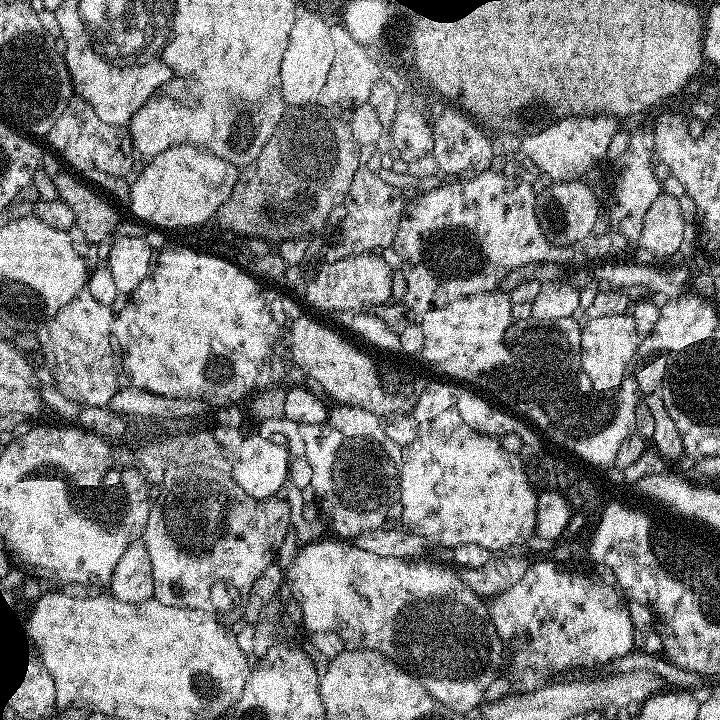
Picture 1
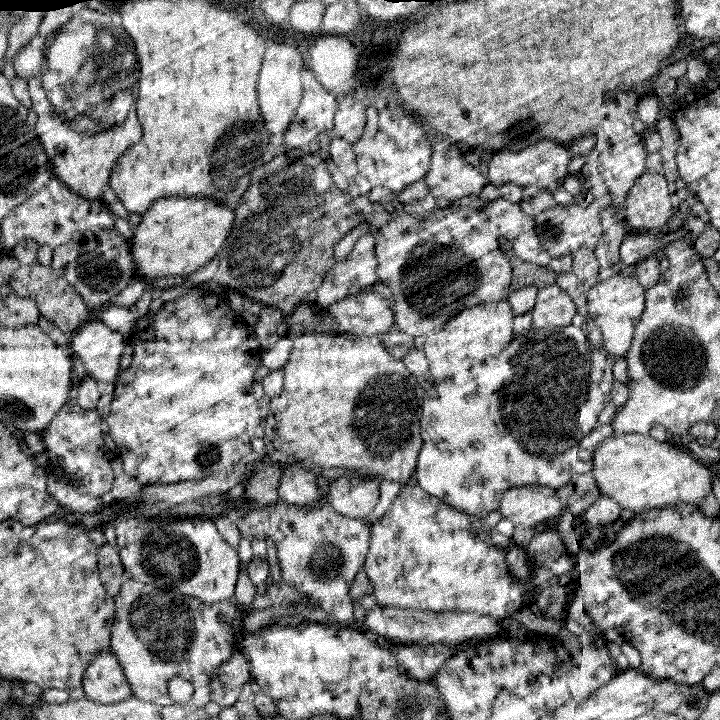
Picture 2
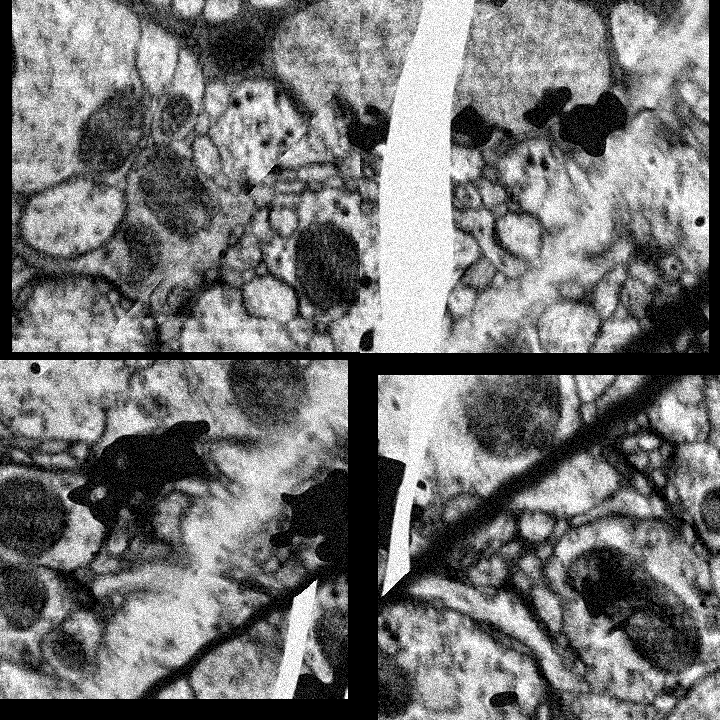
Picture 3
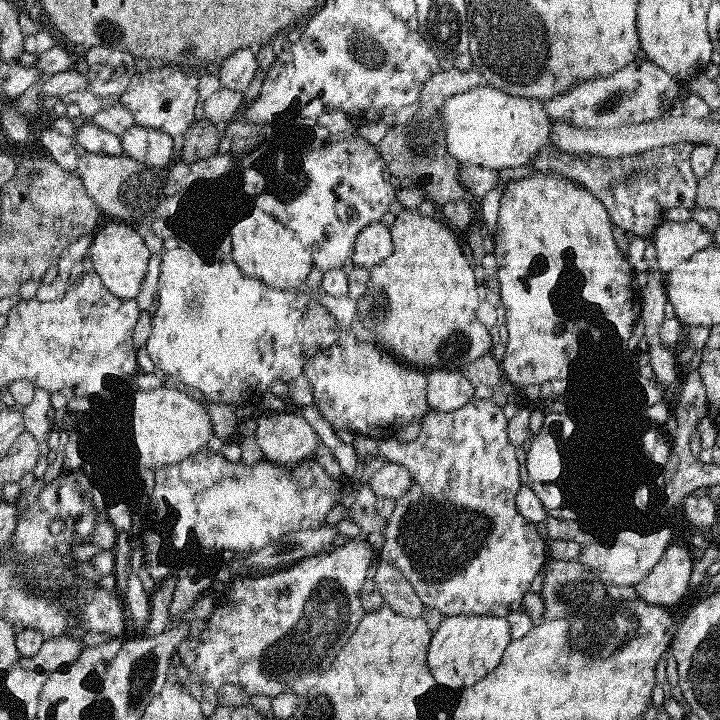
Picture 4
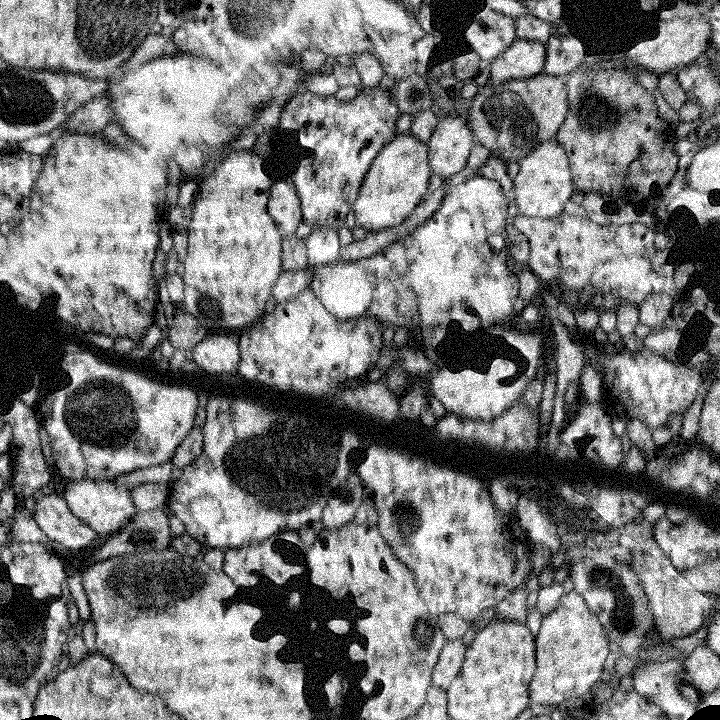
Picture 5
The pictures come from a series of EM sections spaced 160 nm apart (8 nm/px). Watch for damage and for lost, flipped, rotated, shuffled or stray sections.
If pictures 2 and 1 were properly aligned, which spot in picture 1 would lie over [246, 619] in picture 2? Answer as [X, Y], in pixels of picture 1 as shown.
[279, 523]

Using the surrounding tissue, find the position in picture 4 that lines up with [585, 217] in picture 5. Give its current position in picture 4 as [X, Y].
[79, 295]

